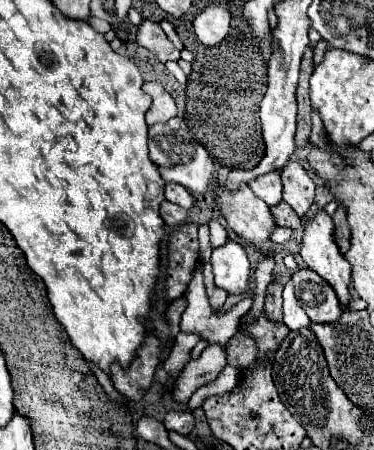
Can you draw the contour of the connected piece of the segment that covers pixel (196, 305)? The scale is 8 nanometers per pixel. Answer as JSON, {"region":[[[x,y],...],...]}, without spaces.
{"region":[[[201,264],[195,266],[193,278],[187,284],[187,290],[183,294],[187,300],[187,308],[181,316],[181,330],[197,332],[203,336],[205,342],[211,342],[211,344],[213,342],[227,344],[231,340],[231,336],[235,334],[235,326],[237,326],[239,318],[251,308],[253,294],[249,294],[241,302],[237,302],[229,312],[215,314],[209,306],[205,288],[199,284],[203,284],[201,282]]]}

